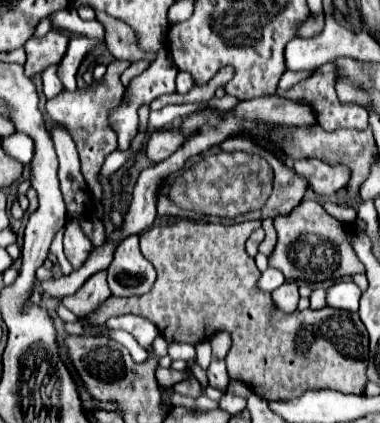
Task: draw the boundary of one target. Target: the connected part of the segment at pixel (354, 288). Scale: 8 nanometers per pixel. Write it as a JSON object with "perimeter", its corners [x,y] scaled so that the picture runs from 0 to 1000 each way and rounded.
{"perimeter":[[[889,660],[858,683],[858,721],[905,735],[942,735],[942,707],[953,688],[926,660]]]}

